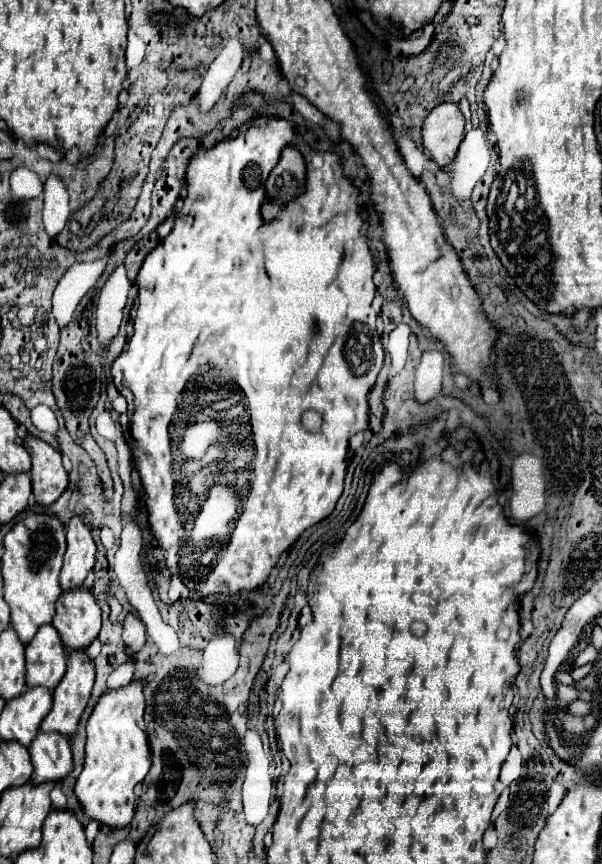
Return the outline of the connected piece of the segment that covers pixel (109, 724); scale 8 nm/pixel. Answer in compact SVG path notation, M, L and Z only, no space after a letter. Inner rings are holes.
M132 680L128 686L108 690L102 694L88 718L86 724L88 740L86 740L86 756L84 756L84 768L76 780L74 792L78 800L82 802L84 812L88 818L106 824L110 828L120 828L130 824L136 808L136 794L134 788L138 782L144 780L144 776L150 770L150 746L148 746L148 736L146 736L146 724L144 724L144 682L142 680Z

